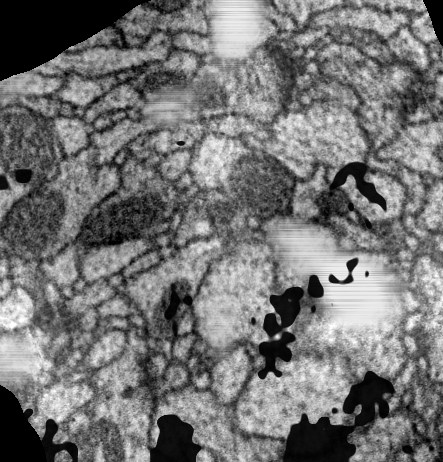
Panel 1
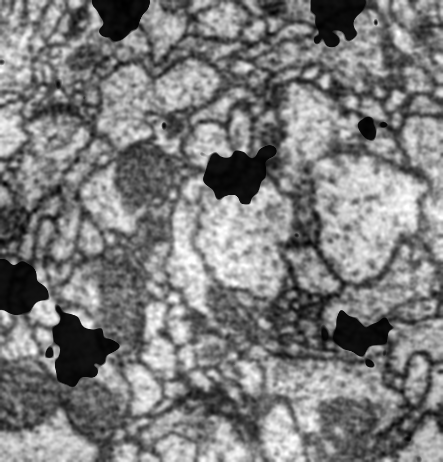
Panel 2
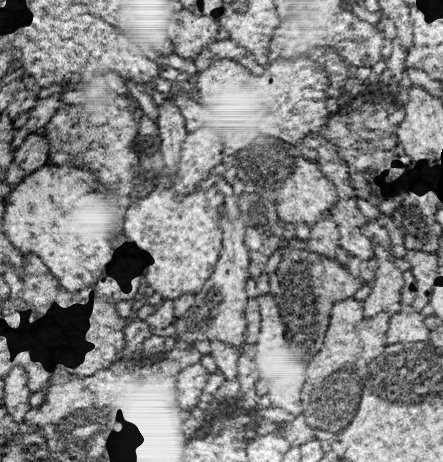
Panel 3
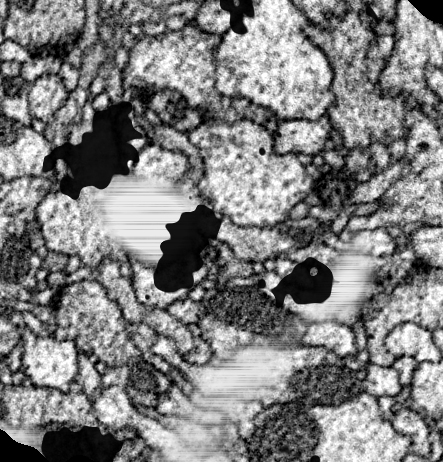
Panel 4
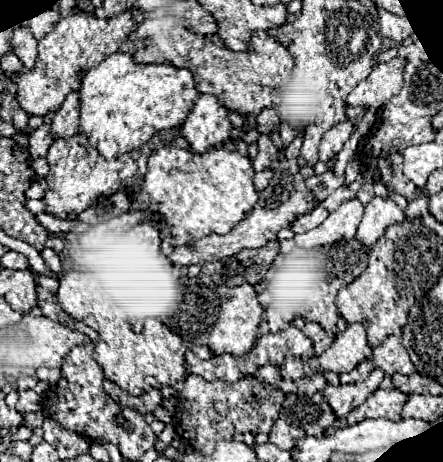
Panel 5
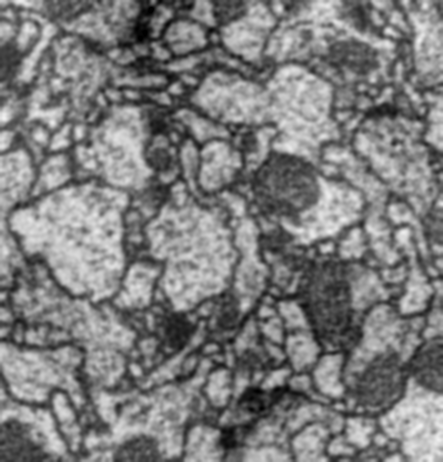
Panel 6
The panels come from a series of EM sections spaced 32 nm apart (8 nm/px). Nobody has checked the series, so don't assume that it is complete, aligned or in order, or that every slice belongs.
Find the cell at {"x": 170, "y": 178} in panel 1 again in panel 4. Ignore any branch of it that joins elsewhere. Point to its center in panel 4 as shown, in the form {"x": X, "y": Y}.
{"x": 187, "y": 310}

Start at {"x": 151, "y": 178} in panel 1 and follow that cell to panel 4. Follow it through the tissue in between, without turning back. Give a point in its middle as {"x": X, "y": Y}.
{"x": 231, "y": 317}

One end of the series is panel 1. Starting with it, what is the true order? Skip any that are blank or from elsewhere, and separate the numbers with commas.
1, 3, 5, 2, 6, 4

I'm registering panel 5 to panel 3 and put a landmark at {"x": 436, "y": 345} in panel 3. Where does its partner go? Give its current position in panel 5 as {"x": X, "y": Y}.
{"x": 425, "y": 377}

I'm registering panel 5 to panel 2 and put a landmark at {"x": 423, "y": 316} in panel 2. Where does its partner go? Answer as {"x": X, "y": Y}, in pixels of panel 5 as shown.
{"x": 197, "y": 10}

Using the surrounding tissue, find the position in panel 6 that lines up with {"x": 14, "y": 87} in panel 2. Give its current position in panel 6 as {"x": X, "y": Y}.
{"x": 433, "y": 79}

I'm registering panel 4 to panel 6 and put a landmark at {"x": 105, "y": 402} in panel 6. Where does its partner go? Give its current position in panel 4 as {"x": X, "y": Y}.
{"x": 422, "y": 131}

